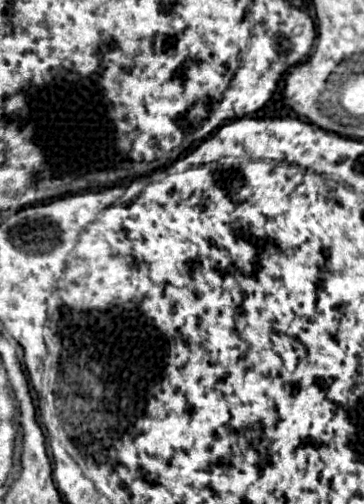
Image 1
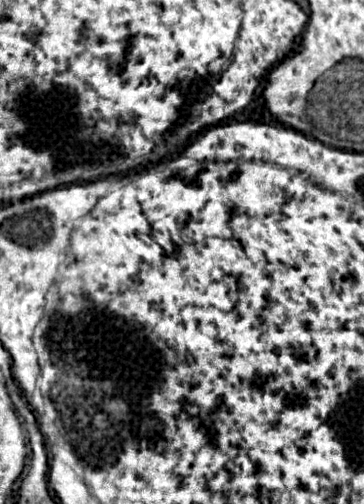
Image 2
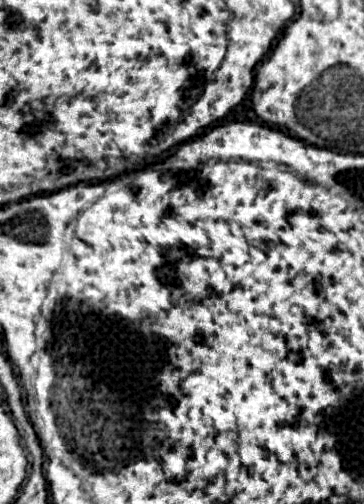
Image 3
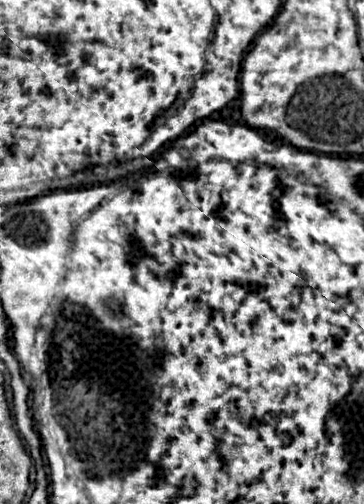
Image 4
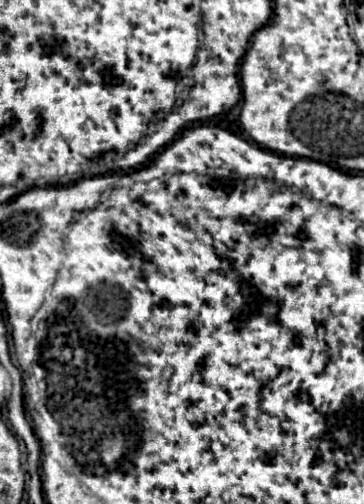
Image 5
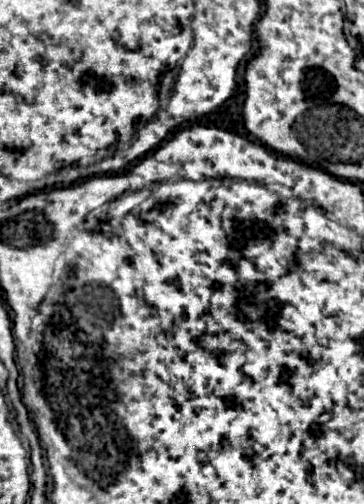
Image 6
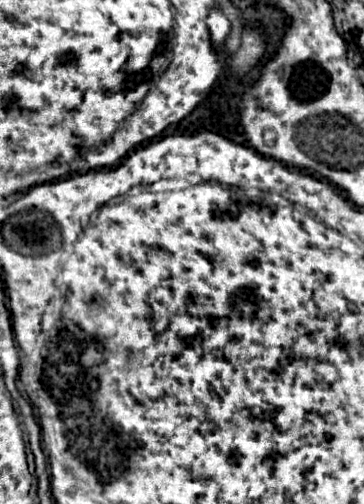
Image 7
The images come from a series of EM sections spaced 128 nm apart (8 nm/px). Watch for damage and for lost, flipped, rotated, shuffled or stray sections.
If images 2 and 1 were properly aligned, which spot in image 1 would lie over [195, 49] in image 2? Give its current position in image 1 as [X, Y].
[199, 55]

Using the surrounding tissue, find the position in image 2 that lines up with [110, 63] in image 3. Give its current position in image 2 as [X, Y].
[110, 62]

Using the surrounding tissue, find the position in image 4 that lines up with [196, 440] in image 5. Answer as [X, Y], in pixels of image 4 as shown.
[200, 445]

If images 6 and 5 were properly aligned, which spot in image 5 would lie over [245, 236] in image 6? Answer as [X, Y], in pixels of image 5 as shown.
[245, 238]

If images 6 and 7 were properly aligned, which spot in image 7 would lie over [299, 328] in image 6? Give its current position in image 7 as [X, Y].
[293, 328]

